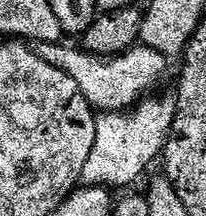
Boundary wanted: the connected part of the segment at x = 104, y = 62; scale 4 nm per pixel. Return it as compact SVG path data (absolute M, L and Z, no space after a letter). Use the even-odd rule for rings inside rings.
M69 42L40 43L36 50L38 56L48 65L68 73L76 85L80 85L80 93L90 102L90 106L98 113L126 113L138 106L150 91L166 75L167 56L161 55L156 49L148 49L135 45L122 55L103 57L91 55L81 46L69 47Z

